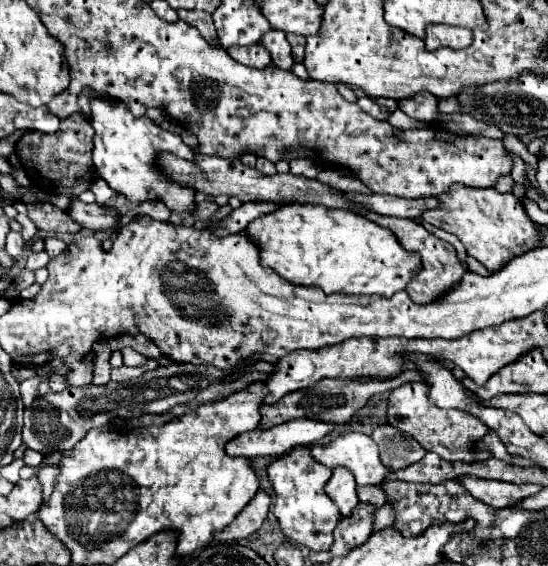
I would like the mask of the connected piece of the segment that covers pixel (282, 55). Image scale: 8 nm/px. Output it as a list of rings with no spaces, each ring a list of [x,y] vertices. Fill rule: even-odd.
[[[279,30],[267,32],[267,36],[263,36],[261,44],[269,50],[269,54],[273,58],[273,64],[277,68],[291,70],[291,66],[295,64],[295,60],[291,56],[291,46],[289,46],[289,42],[287,42],[287,38],[285,38],[283,32],[279,32]]]

